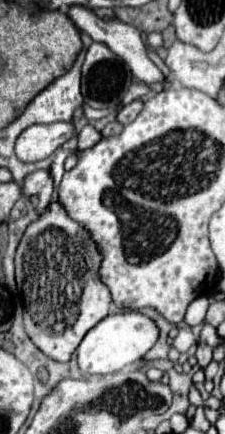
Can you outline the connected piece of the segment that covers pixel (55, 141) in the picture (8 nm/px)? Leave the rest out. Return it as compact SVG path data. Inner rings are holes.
M70 122L32 124L18 136L16 156L22 162L44 160L72 136L74 136L74 126Z

